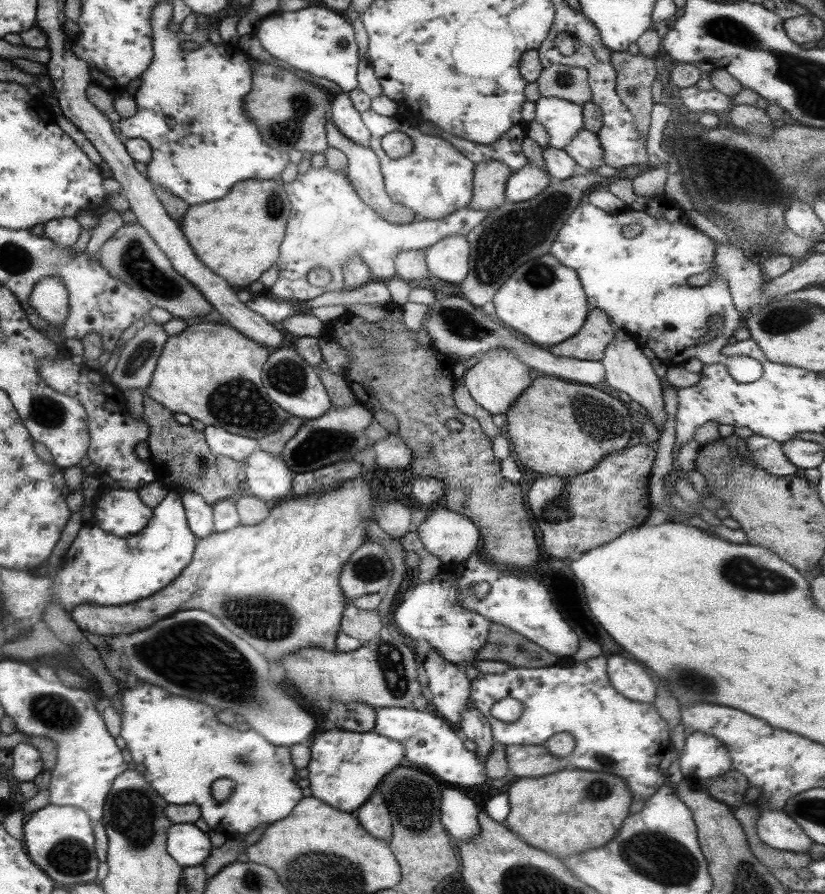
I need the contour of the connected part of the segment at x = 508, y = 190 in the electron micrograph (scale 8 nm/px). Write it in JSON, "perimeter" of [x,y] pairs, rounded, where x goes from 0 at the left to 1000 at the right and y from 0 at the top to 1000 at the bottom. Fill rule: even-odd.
{"perimeter":[[[639,181],[634,188],[617,196],[612,207],[612,221],[619,226],[634,226],[653,217],[665,206],[665,199],[651,183]]]}

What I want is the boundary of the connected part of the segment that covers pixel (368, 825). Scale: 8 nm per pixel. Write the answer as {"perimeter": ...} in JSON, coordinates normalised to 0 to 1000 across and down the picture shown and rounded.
{"perimeter":[[[455,880],[452,886],[445,890],[445,895],[433,904],[430,911],[433,911],[436,925],[446,933],[455,935],[457,940],[469,942],[473,940],[475,933],[473,912],[458,880]]]}

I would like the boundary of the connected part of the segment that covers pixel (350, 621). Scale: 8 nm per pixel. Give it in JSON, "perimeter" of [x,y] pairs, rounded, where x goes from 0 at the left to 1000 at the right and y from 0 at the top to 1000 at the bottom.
{"perimeter":[[[421,672],[412,695],[412,706],[425,714],[442,719],[459,708],[464,701],[455,682],[439,682]]]}

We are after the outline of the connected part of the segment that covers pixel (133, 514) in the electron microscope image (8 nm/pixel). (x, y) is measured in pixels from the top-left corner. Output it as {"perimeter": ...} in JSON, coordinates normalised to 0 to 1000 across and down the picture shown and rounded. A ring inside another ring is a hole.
{"perimeter":[[[133,547],[121,553],[113,565],[115,574],[110,584],[144,602],[166,597],[184,576],[184,569],[160,548]]]}

